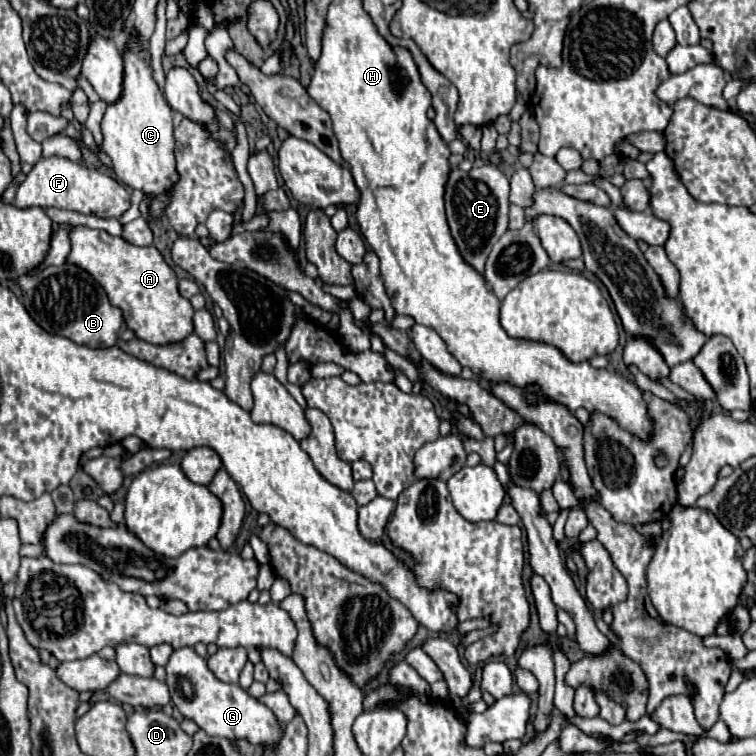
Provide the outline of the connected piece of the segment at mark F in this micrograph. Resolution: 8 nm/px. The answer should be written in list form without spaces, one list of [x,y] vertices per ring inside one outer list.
[[[48,157],[40,159],[34,169],[28,173],[26,181],[18,187],[14,205],[24,207],[58,207],[58,209],[72,209],[84,215],[98,215],[98,217],[122,217],[124,211],[130,207],[130,193],[122,183],[116,179],[88,169],[86,165],[74,163],[66,157]]]

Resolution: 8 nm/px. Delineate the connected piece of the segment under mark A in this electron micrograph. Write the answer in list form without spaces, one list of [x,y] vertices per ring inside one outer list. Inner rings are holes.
[[[82,225],[72,227],[68,235],[72,251],[68,253],[66,261],[88,271],[104,287],[110,303],[122,309],[126,325],[136,333],[138,339],[164,345],[170,341],[180,341],[194,331],[194,309],[190,301],[178,293],[176,273],[154,245],[136,247],[122,237]]]

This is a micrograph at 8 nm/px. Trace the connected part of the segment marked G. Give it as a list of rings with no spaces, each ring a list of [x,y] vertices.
[[[176,649],[166,665],[166,685],[170,689],[172,703],[184,717],[204,729],[212,737],[226,739],[246,739],[252,745],[262,747],[262,751],[272,751],[282,739],[282,725],[276,715],[258,699],[250,697],[240,685],[230,685],[214,677],[208,669],[206,659],[198,657],[194,649]]]

